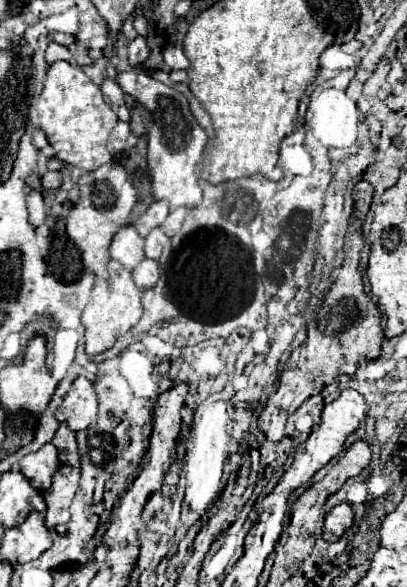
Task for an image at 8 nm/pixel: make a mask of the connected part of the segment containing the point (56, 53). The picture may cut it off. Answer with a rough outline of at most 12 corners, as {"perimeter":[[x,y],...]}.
{"perimeter":[[51,44],[47,48],[47,62],[57,60],[73,62],[73,54],[63,44]]}

